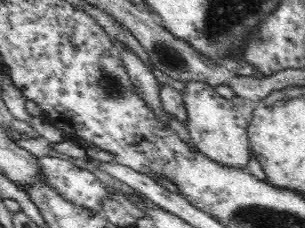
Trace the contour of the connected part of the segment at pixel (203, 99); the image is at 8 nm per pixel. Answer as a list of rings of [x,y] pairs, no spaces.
[[[190,81],[180,88],[187,112],[184,122],[190,134],[192,148],[224,167],[244,168],[251,158],[249,140],[245,134],[244,114],[236,110],[235,104],[218,94],[214,86]]]

